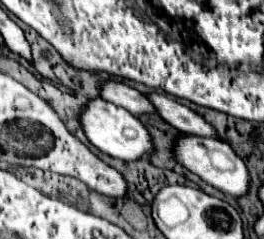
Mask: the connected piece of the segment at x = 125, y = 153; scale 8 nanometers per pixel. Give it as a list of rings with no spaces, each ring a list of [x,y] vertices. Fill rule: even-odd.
[[[103,98],[89,100],[79,114],[79,122],[83,126],[87,140],[93,146],[97,146],[101,152],[105,152],[113,158],[131,162],[131,160],[139,160],[143,156],[149,156],[153,150],[151,136],[149,136],[147,128],[143,128],[143,124],[131,112],[127,112],[125,108],[119,108],[119,106],[103,100]]]

